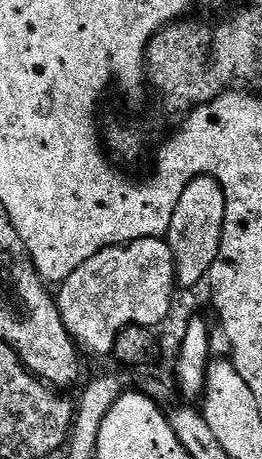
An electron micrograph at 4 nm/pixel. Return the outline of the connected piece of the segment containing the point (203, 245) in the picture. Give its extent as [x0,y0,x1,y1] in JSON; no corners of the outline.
[166,175,225,290]

